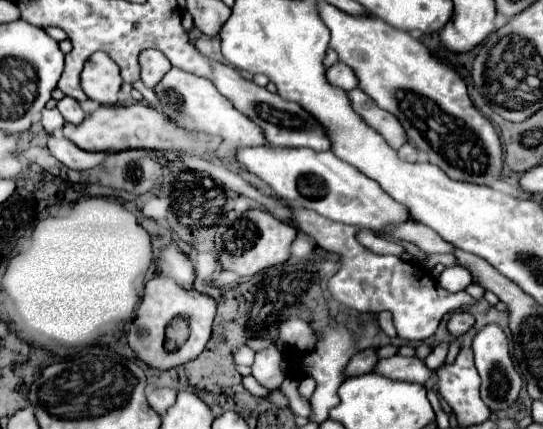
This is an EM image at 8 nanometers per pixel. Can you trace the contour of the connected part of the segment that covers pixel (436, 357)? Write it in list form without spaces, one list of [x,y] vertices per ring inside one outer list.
[[[448,343],[434,345],[432,351],[430,351],[430,355],[426,357],[426,367],[428,369],[438,369],[446,361],[446,353],[448,353]]]

